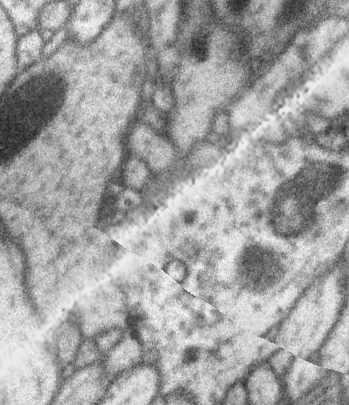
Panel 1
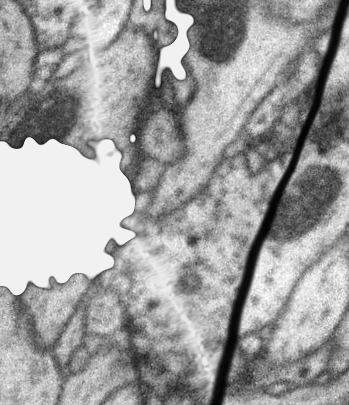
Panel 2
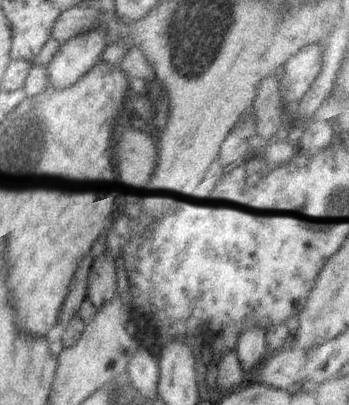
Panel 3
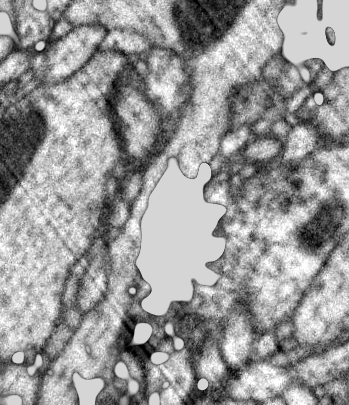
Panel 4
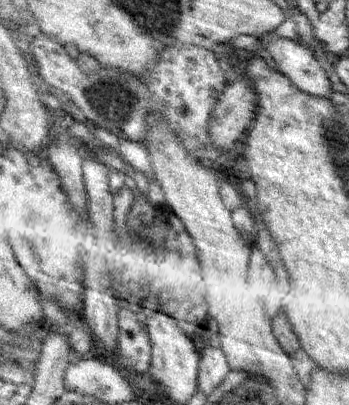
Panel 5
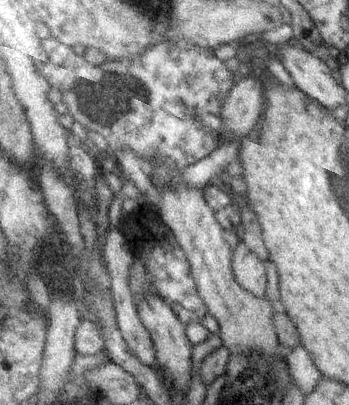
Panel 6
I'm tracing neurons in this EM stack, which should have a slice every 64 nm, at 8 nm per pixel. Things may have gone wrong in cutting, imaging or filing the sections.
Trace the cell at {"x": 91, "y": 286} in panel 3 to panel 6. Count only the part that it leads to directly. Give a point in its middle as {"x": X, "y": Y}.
{"x": 248, "y": 272}

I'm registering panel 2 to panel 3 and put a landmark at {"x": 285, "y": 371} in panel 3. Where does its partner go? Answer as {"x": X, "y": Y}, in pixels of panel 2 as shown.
{"x": 261, "y": 375}

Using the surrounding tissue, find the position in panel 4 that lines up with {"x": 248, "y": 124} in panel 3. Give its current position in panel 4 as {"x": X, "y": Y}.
{"x": 259, "y": 108}

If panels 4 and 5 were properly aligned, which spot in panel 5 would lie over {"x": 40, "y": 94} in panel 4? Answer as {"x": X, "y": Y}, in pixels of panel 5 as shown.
{"x": 316, "y": 96}

